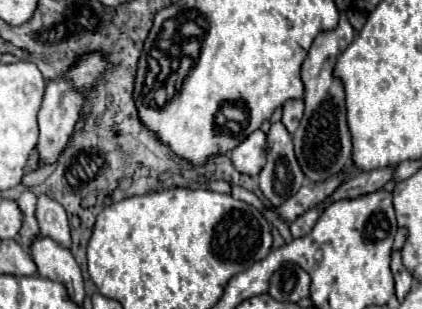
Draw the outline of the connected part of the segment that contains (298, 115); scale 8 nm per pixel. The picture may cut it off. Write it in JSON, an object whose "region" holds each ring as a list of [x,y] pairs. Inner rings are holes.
{"region":[[[297,98],[297,100],[287,100],[287,102],[283,104],[283,118],[281,118],[281,122],[287,126],[287,130],[289,130],[291,134],[297,130],[299,122],[301,122],[301,118],[303,118],[303,108],[305,108],[305,104],[303,104],[301,98]]]}

